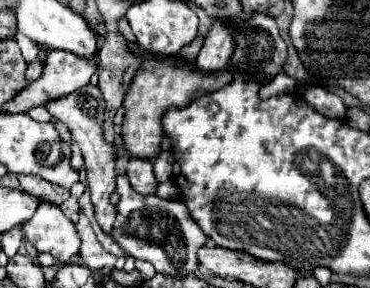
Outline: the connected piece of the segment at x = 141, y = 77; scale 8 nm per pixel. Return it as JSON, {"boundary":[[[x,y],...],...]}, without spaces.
{"boundary":[[[148,59],[142,63],[142,69],[136,73],[132,87],[126,93],[124,99],[124,123],[122,123],[122,139],[124,147],[130,155],[152,159],[160,151],[160,141],[162,141],[162,113],[170,107],[184,107],[192,99],[202,97],[210,91],[218,91],[224,85],[232,81],[232,71],[222,69],[216,73],[204,73],[194,69],[192,65],[184,65],[180,61],[170,61],[170,59]]]}

